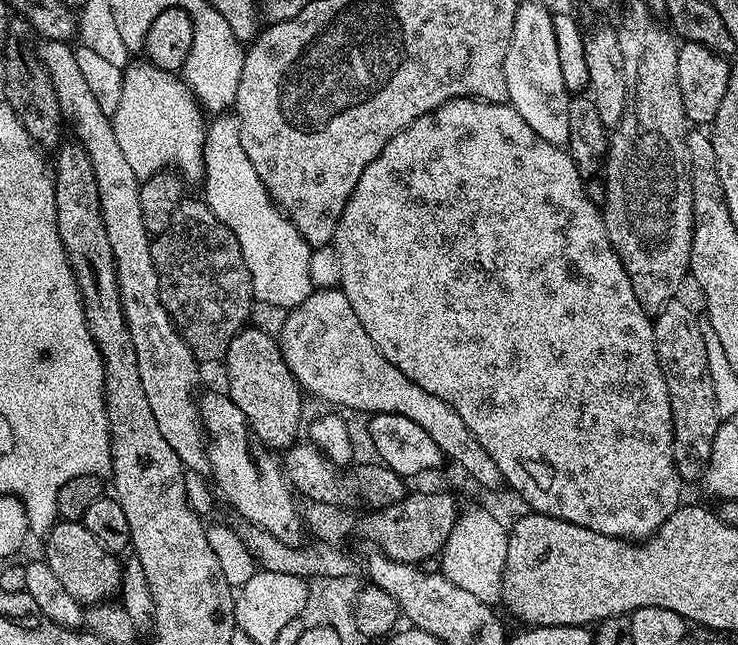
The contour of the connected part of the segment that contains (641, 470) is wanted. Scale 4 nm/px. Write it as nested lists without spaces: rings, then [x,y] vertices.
[[[448,100],[442,106],[435,108],[433,112],[422,114],[422,118],[418,118],[410,126],[406,126],[406,130],[394,134],[394,138],[390,138],[390,142],[386,142],[382,154],[378,158],[374,158],[374,162],[370,162],[370,166],[366,166],[366,170],[362,170],[362,178],[358,178],[358,186],[354,186],[354,194],[350,194],[350,198],[342,210],[342,218],[336,227],[334,247],[338,254],[338,266],[340,267],[338,287],[341,292],[346,294],[354,314],[358,314],[358,322],[362,322],[366,334],[370,334],[370,342],[374,342],[374,346],[378,346],[378,350],[382,350],[382,358],[386,358],[386,362],[394,362],[394,366],[398,366],[398,370],[402,370],[402,374],[406,374],[406,378],[410,378],[410,382],[422,386],[422,390],[434,394],[434,398],[442,398],[442,402],[446,402],[446,406],[450,406],[458,414],[458,418],[462,418],[462,422],[466,422],[470,434],[474,434],[474,438],[478,438],[478,442],[482,442],[482,450],[486,450],[486,454],[490,454],[490,458],[494,458],[503,483],[509,484],[528,503],[527,507],[531,511],[541,512],[554,518],[562,518],[566,522],[574,522],[574,526],[586,526],[586,530],[598,530],[598,534],[618,536],[622,540],[639,542],[653,536],[658,530],[658,526],[662,526],[662,522],[666,522],[666,518],[670,518],[670,514],[674,514],[674,510],[682,503],[682,497],[680,497],[682,481],[676,469],[674,450],[672,449],[670,394],[666,390],[666,378],[662,374],[660,359],[655,350],[653,317],[650,315],[649,309],[643,308],[638,302],[638,294],[634,294],[634,286],[606,234],[601,209],[598,207],[597,201],[595,204],[584,193],[584,186],[586,186],[586,180],[580,176],[567,151],[559,144],[546,142],[546,138],[538,138],[534,134],[534,130],[530,130],[530,126],[526,126],[522,114],[513,110],[511,104],[507,102],[488,104],[485,100]]]

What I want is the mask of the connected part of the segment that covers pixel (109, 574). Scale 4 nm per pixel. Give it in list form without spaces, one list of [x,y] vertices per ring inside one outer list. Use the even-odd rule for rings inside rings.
[[[60,520],[43,541],[43,559],[48,561],[50,570],[58,582],[82,605],[107,601],[120,588],[120,564],[113,553],[108,552],[96,538],[86,530],[83,522],[78,520]]]

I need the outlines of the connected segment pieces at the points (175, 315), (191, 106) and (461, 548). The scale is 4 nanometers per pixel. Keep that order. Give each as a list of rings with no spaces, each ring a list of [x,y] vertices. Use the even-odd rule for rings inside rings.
[[[222,227],[220,232],[204,232],[204,236],[208,240],[204,244],[206,248],[180,250],[180,254],[182,252],[194,254],[188,256],[188,272],[180,272],[182,268],[174,268],[174,264],[168,262],[168,238],[152,240],[152,257],[154,262],[158,262],[154,270],[158,270],[158,290],[162,298],[162,306],[166,306],[172,324],[180,331],[186,346],[190,346],[192,355],[197,361],[220,362],[228,353],[232,339],[249,323],[248,315],[252,312],[254,297],[250,270],[246,266],[246,258],[242,258],[238,238],[234,238],[229,228],[222,230]],[[226,238],[230,242],[222,244],[222,240]],[[190,260],[192,266],[196,266],[196,272],[190,272]]]
[[[147,62],[123,69],[122,98],[118,110],[110,116],[118,146],[122,146],[130,170],[134,170],[140,181],[168,169],[175,170],[185,181],[199,181],[204,174],[206,119],[179,75],[157,72],[158,69]]]
[[[468,508],[465,512],[463,509],[457,515],[454,530],[450,530],[450,538],[446,538],[444,550],[438,557],[439,571],[450,578],[454,586],[474,594],[478,602],[495,605],[502,594],[507,545],[508,528],[494,513],[484,508]]]

